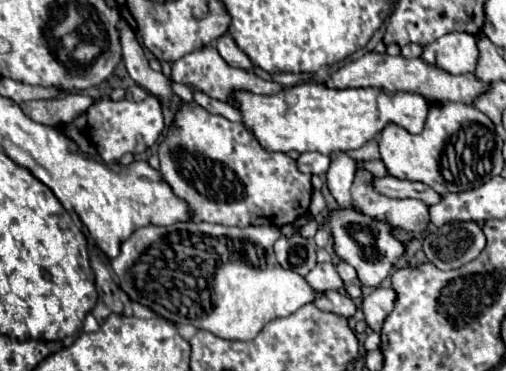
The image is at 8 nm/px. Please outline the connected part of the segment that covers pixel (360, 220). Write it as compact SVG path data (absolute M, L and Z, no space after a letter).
M354 207L332 211L328 221L324 223L324 227L328 227L332 231L334 249L338 253L338 257L356 269L362 287L370 287L370 289L380 287L380 283L388 277L390 267L404 253L404 245L392 235L390 225L380 223L372 217L366 217L366 215L358 213Z

